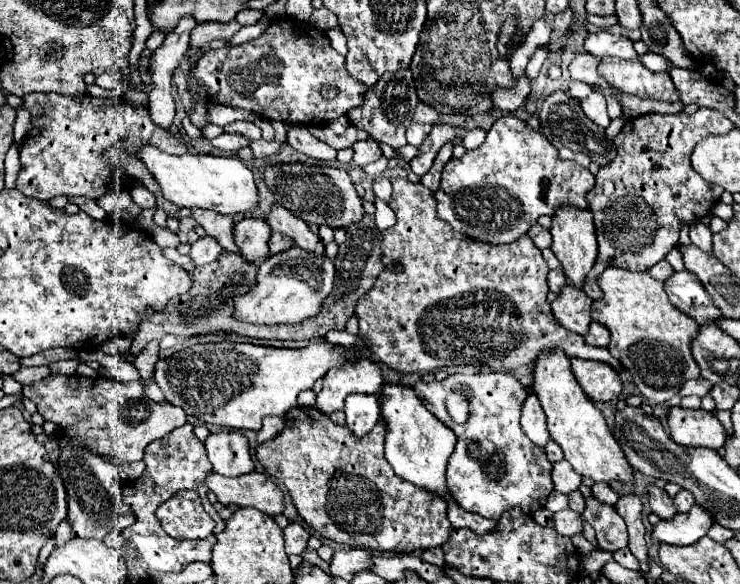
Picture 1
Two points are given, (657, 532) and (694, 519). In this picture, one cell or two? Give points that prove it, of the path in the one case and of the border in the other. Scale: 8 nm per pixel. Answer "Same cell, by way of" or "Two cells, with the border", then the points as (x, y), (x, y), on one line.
Same cell, by way of (663, 532)

